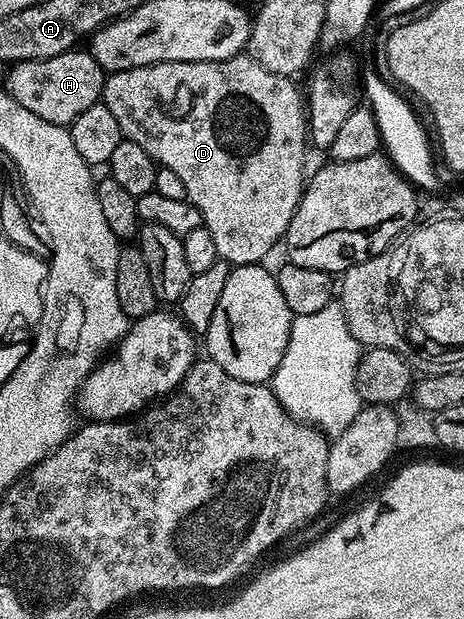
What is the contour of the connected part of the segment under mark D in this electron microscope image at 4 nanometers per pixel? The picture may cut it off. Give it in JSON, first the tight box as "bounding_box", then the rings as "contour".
{"bounding_box":[103,53,307,267],"contour":[[[242,53],[234,59],[223,61],[175,61],[174,63],[156,63],[139,69],[114,71],[105,80],[105,93],[103,102],[115,121],[119,121],[119,129],[124,138],[135,141],[147,149],[153,162],[158,167],[171,169],[171,173],[178,175],[187,188],[187,199],[199,209],[201,222],[209,230],[215,241],[218,260],[230,265],[242,267],[248,263],[261,263],[264,255],[273,246],[280,244],[285,237],[285,231],[291,225],[291,217],[297,211],[301,200],[301,192],[305,190],[307,171],[305,175],[305,147],[307,148],[307,107],[303,102],[303,91],[296,87],[294,80],[287,75],[276,75],[263,65],[259,65],[248,54]]]}

